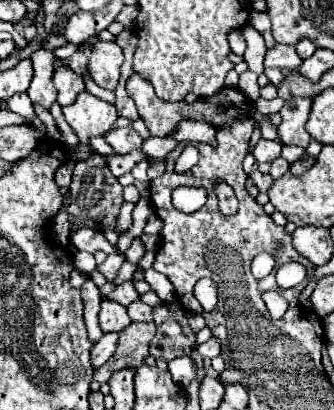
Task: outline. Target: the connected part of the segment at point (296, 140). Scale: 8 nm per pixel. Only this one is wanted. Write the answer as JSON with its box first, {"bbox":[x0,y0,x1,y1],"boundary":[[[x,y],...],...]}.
{"bbox":[277,99,311,149],"boundary":[[[289,99],[283,107],[281,107],[281,125],[277,127],[277,135],[285,145],[299,145],[303,149],[307,149],[311,135],[305,131],[305,121],[307,121],[307,113],[311,109],[311,101],[309,99]]]}

